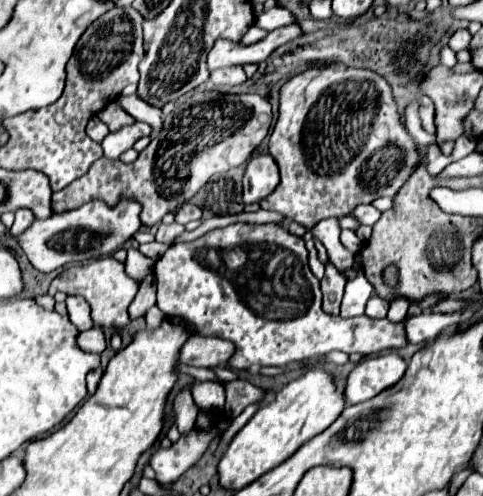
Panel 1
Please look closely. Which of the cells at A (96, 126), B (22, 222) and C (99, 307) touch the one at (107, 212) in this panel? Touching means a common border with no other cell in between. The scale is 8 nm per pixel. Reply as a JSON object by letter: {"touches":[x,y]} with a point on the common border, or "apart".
{"A":"apart","B":{"touches":[25,229]},"C":{"touches":[89,260]}}

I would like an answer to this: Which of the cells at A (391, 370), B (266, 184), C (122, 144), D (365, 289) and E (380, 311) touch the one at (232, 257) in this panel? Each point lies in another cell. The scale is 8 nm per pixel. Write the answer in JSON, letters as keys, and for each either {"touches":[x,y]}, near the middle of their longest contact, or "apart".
{"A":{"touches":[381,352]},"B":"apart","C":"apart","D":{"touches":[350,317]},"E":{"touches":[374,318]}}

